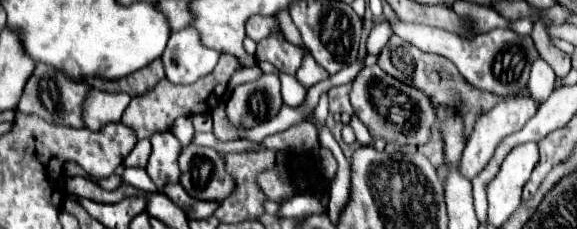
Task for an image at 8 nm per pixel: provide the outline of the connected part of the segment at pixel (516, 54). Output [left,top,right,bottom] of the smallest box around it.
[388,19,540,95]

